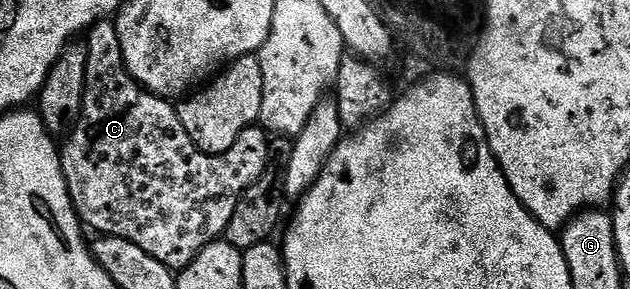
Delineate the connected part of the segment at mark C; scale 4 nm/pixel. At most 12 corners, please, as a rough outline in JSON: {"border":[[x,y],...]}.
{"border":[[87,34],[84,106],[60,149],[89,230],[173,271],[269,168],[253,127],[204,153]]}

